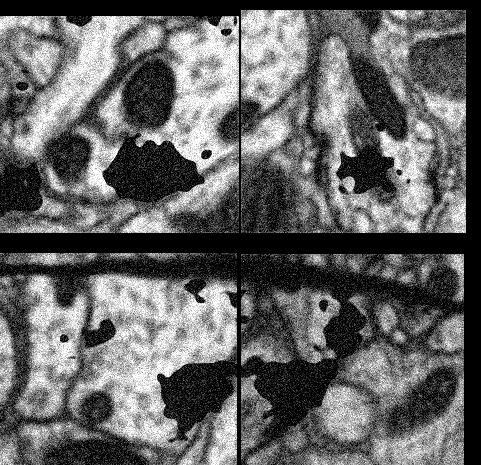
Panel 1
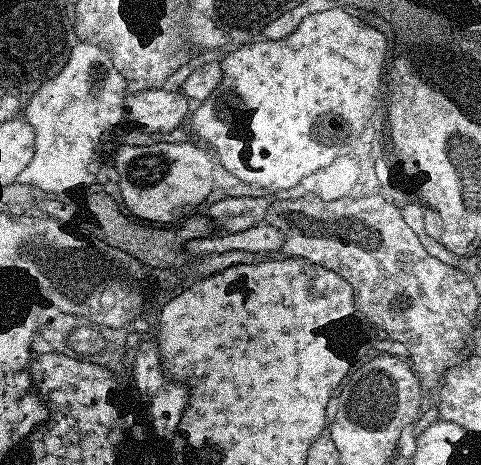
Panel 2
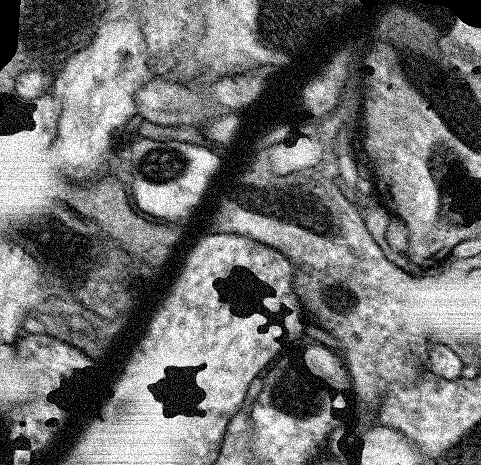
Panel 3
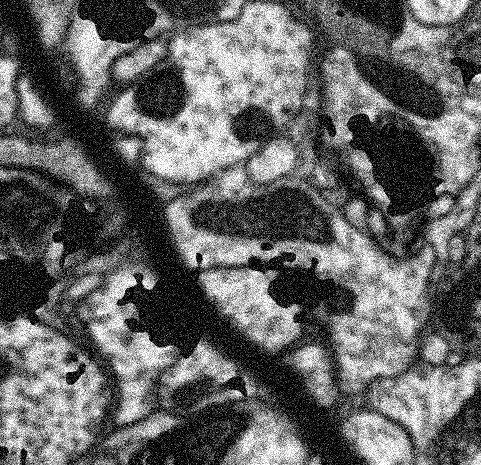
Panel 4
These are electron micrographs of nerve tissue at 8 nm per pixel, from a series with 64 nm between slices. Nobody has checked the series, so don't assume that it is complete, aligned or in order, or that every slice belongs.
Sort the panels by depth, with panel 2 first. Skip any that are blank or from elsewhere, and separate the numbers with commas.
2, 3, 4, 1

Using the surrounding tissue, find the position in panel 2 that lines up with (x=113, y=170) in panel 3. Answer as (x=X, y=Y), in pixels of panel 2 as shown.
(x=99, y=179)

